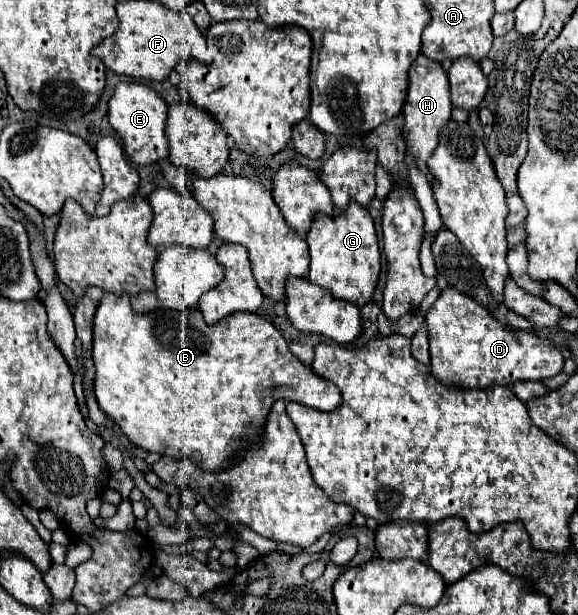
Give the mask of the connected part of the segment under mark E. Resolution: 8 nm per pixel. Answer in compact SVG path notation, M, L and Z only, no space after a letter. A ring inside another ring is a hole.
M123 82L113 90L109 98L109 122L119 132L125 154L135 164L153 164L167 158L169 140L165 136L165 120L167 120L167 104L163 98L151 90L147 84L139 82Z

